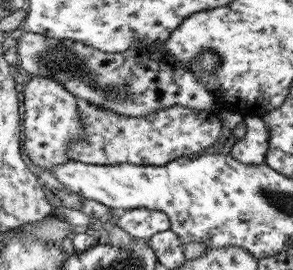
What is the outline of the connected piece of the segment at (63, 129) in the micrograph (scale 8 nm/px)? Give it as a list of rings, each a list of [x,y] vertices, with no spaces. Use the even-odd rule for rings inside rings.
[[[47,76],[24,78],[24,150],[25,156],[40,168],[53,168],[69,160],[68,147],[83,134],[77,98],[65,86]]]

